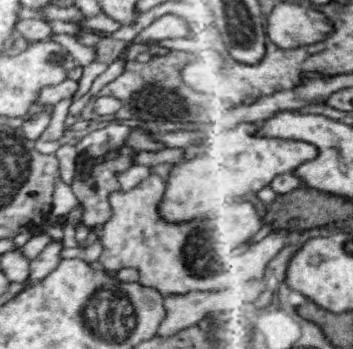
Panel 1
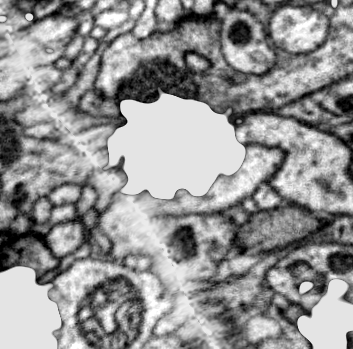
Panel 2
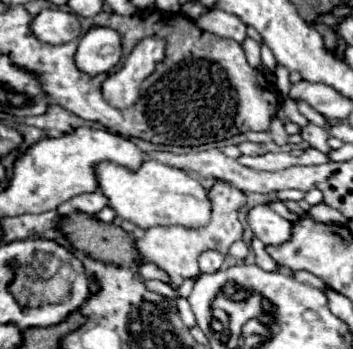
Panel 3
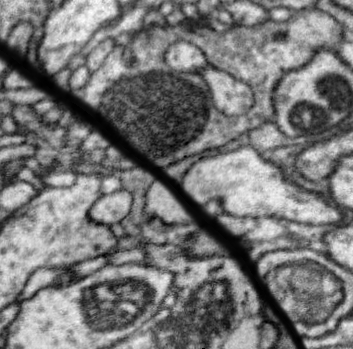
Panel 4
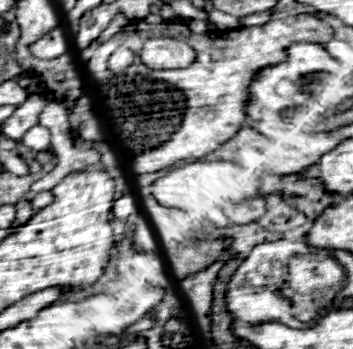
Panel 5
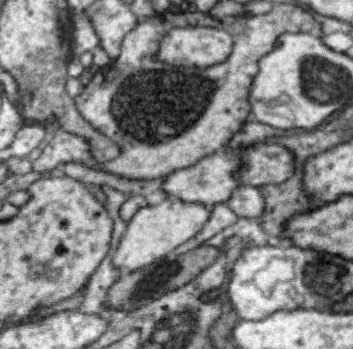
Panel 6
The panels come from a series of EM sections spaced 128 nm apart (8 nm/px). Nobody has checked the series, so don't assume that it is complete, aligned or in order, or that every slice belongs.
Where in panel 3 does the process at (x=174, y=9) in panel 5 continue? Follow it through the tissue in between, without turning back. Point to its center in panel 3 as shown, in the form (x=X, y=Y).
(x=85, y=3)

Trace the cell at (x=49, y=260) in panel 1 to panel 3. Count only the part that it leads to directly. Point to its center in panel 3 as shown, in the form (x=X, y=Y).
(x=269, y=228)

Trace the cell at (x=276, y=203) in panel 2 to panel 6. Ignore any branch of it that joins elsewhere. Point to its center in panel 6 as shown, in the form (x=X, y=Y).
(x=249, y=202)

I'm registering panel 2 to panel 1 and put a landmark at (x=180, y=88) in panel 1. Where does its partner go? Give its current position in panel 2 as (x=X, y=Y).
(x=174, y=77)

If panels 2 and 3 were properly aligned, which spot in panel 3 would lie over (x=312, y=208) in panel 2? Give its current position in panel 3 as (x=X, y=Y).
(x=36, y=208)

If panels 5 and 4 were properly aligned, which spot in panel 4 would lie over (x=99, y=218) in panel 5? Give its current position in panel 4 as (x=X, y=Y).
(x=101, y=211)

